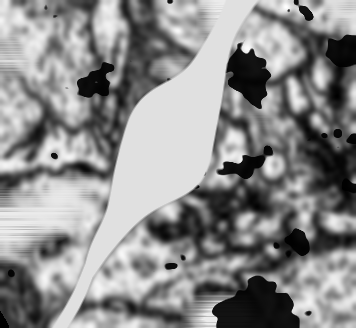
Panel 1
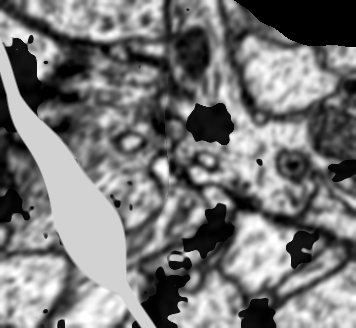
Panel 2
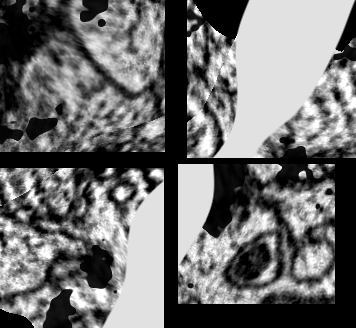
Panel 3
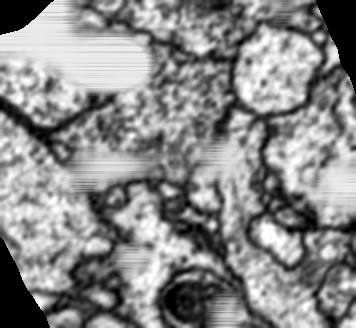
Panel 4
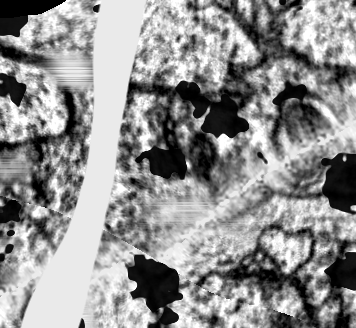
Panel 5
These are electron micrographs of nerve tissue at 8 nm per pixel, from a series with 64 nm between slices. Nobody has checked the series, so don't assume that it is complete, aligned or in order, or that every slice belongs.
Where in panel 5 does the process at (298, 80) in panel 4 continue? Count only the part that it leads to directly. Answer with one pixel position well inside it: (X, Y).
(114, 315)

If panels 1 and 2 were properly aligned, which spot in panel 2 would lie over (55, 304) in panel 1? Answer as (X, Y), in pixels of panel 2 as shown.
(299, 115)

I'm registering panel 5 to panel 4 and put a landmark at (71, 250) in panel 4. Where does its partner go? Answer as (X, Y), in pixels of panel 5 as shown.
(199, 46)

